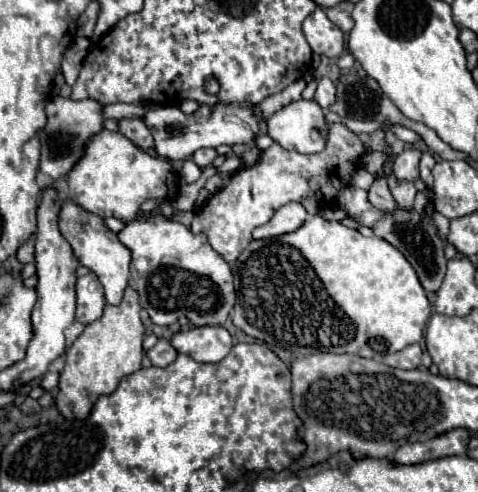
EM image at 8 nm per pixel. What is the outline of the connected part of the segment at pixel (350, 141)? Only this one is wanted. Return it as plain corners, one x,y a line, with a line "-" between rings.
340,123
330,125
326,149
316,155
300,155
298,151
288,151
274,143
264,151
262,159
254,167
238,169
230,183
216,191
208,203
194,213
190,229
192,233
204,233
212,249
218,251
228,263
234,263
242,249
246,249
252,241
252,231
268,223
282,205
302,201
304,197
316,197
320,203
332,203
338,191
348,185
350,173
358,167
362,153
364,145

